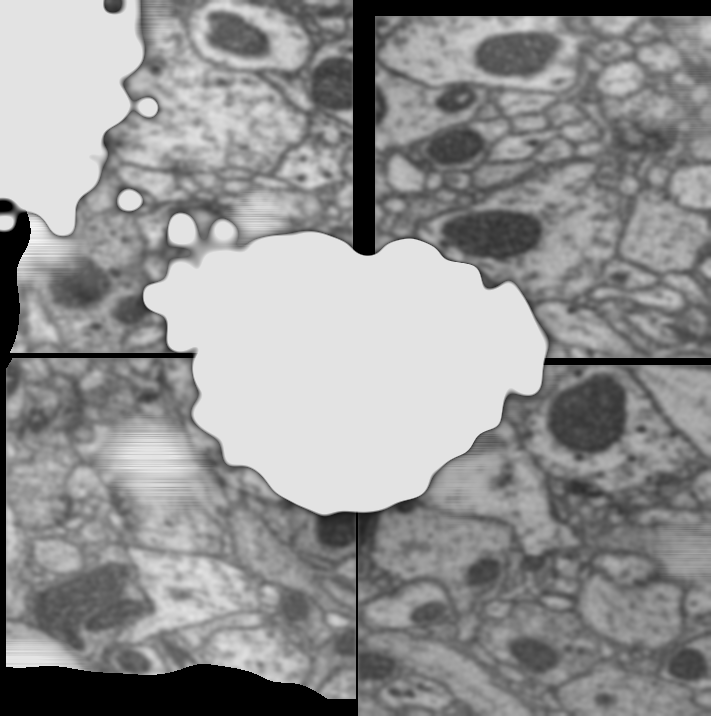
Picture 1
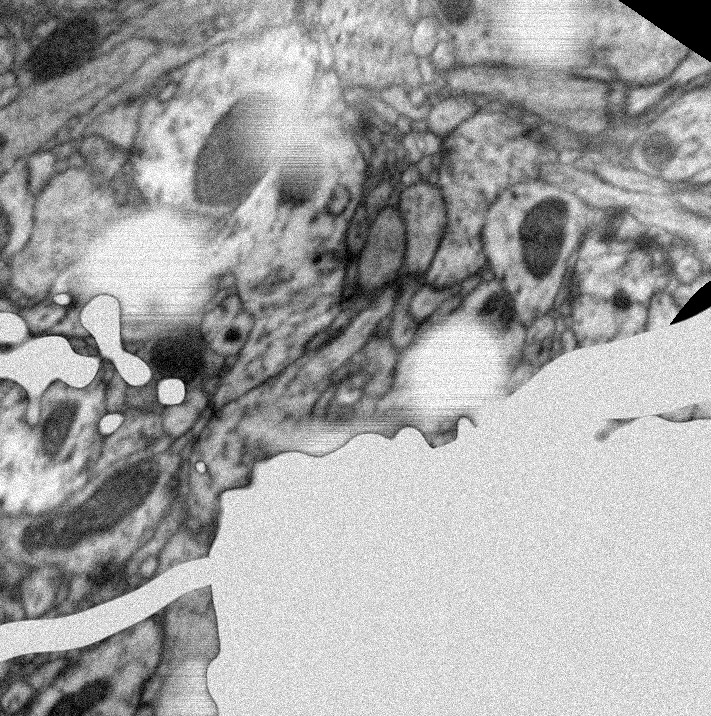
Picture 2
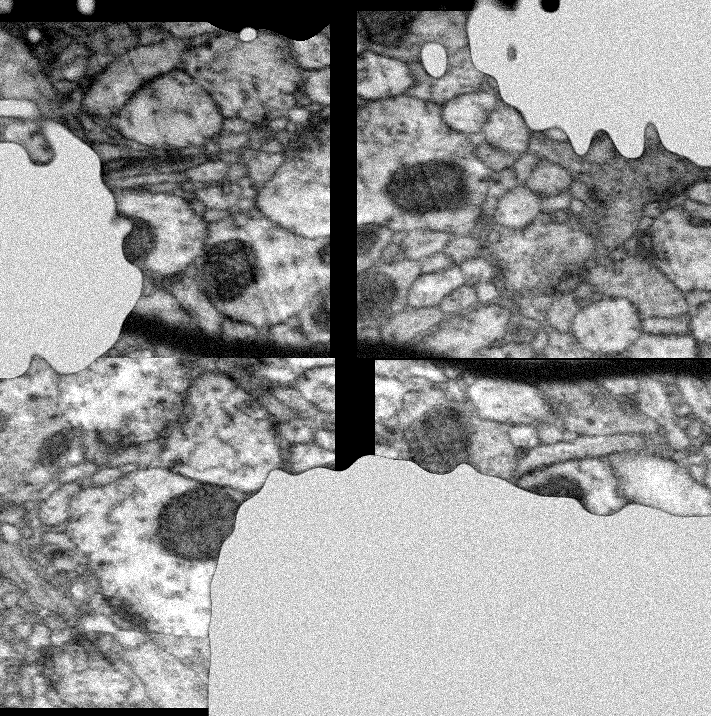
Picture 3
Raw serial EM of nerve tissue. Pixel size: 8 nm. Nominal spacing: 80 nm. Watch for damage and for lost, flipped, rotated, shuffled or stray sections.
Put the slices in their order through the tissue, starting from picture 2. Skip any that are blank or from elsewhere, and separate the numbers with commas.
2, 3, 1

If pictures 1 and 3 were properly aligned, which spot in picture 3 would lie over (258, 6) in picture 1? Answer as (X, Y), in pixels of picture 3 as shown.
(136, 194)

